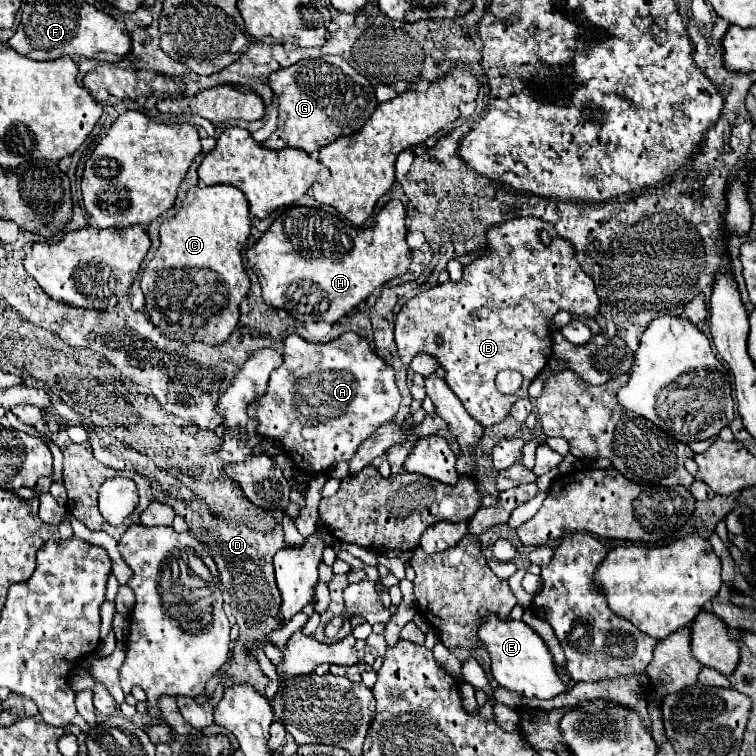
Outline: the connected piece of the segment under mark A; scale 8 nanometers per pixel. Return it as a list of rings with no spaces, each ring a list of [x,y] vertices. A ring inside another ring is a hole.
[[[344,332],[332,342],[314,344],[298,334],[290,334],[284,342],[284,362],[270,376],[266,394],[250,408],[250,416],[258,418],[258,432],[276,440],[294,460],[298,470],[306,474],[326,472],[342,460],[352,460],[358,446],[384,422],[392,420],[400,406],[400,392],[394,382],[394,370],[374,354],[368,340],[356,332]]]

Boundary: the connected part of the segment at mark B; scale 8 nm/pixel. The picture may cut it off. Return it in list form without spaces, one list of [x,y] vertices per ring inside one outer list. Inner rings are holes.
[[[520,216],[520,218],[514,218],[514,220],[506,220],[506,222],[488,226],[488,230],[486,230],[486,242],[488,242],[488,244],[486,244],[486,248],[482,250],[482,254],[480,254],[476,260],[472,260],[470,264],[464,266],[464,276],[462,276],[462,280],[458,280],[458,282],[448,280],[448,282],[444,282],[444,284],[438,284],[438,286],[434,286],[432,290],[420,292],[418,296],[410,298],[410,300],[402,306],[402,310],[396,314],[396,344],[398,344],[400,360],[402,360],[404,364],[412,362],[412,358],[414,358],[418,352],[426,352],[426,354],[436,356],[438,362],[440,362],[440,366],[446,370],[446,384],[448,384],[448,386],[452,388],[452,392],[460,398],[460,402],[464,404],[464,408],[468,410],[468,414],[470,414],[476,422],[480,422],[482,426],[494,426],[494,424],[502,422],[502,420],[510,414],[510,408],[512,408],[512,404],[514,404],[516,400],[528,398],[528,386],[530,386],[530,382],[546,368],[546,364],[548,364],[548,360],[550,360],[550,356],[552,356],[552,332],[550,332],[550,320],[552,320],[552,316],[554,316],[556,312],[560,312],[560,310],[566,310],[566,312],[572,312],[572,314],[576,314],[576,316],[596,318],[596,316],[600,314],[600,300],[598,300],[598,296],[596,296],[596,286],[594,286],[592,278],[586,278],[586,272],[582,270],[582,266],[580,266],[578,260],[576,260],[576,248],[572,248],[572,242],[568,242],[568,240],[564,240],[564,238],[558,236],[558,232],[554,230],[554,224],[550,224],[550,222],[546,222],[546,220],[540,220],[540,218],[536,218],[536,216]],[[540,230],[548,230],[548,232],[550,232],[550,236],[552,236],[552,244],[550,244],[550,246],[540,244],[540,240],[538,240],[538,232],[540,232]],[[436,334],[442,334],[442,340],[444,340],[442,346],[436,344]],[[500,370],[516,370],[516,372],[520,372],[522,378],[524,378],[522,390],[518,390],[514,396],[504,396],[504,394],[500,394],[498,388],[496,388],[496,384],[494,384],[494,378],[496,378],[496,374],[498,374]]]

